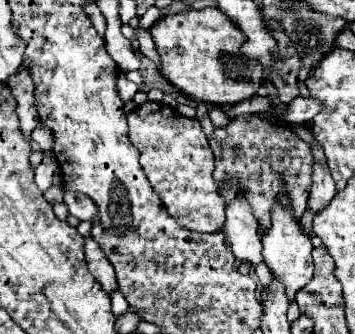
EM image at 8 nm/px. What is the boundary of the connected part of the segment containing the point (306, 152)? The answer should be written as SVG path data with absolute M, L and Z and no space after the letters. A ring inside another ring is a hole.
M240 115L233 118L225 128L215 128L209 144L215 157L213 176L220 182L224 179L231 183L221 183L220 192L228 204L236 194L239 179L249 190L251 212L259 222L259 230L267 232L271 228L269 210L273 202L281 202L293 208L293 218L301 220L309 190L311 190L311 172L313 172L313 152L311 146L299 140L291 128L277 126L275 118L263 118L261 115Z

